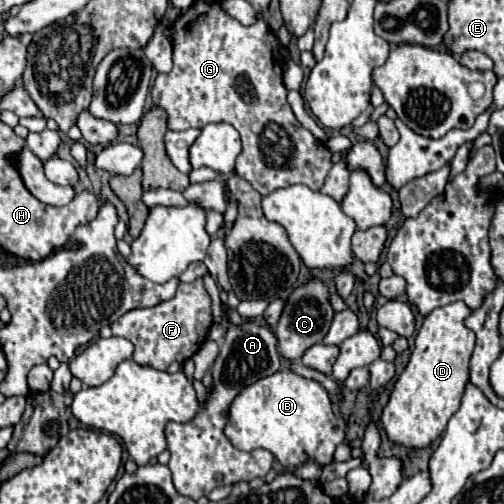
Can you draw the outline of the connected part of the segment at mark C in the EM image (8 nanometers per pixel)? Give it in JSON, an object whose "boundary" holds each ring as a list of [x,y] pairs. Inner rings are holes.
{"boundary":[[[312,279],[304,287],[296,289],[286,299],[286,307],[278,323],[278,347],[280,347],[282,357],[288,361],[300,359],[312,345],[320,343],[326,337],[332,317],[334,317],[334,309],[330,307],[330,301],[328,301],[328,287],[322,281]]]}

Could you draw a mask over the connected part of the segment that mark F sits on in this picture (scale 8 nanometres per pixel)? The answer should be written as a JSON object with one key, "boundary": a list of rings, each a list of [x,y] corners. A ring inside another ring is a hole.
{"boundary":[[[198,277],[192,283],[180,283],[176,295],[168,301],[162,301],[154,307],[132,309],[124,313],[118,321],[112,323],[112,333],[124,337],[134,345],[134,361],[152,365],[154,369],[168,369],[172,361],[184,363],[190,359],[200,345],[206,341],[212,325],[212,301],[210,295]]]}

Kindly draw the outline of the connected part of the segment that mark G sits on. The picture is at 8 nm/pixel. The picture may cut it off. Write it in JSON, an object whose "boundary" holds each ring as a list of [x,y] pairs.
{"boundary":[[[198,1],[174,23],[172,47],[174,67],[170,73],[158,75],[150,91],[154,105],[160,105],[168,113],[168,129],[184,131],[190,127],[202,129],[208,123],[230,123],[240,133],[244,147],[236,159],[236,173],[246,179],[260,195],[270,195],[296,183],[308,185],[312,191],[322,187],[326,173],[332,167],[332,153],[296,121],[286,101],[288,91],[282,83],[282,47],[276,33],[264,21],[264,13],[258,13],[256,23],[246,27],[228,17],[216,1]]]}

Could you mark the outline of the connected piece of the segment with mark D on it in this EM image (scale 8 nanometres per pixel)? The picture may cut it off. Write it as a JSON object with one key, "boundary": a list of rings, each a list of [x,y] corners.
{"boundary":[[[454,301],[442,309],[434,309],[424,319],[416,335],[416,347],[410,361],[394,383],[390,399],[380,417],[380,425],[390,441],[406,447],[426,447],[444,433],[450,415],[458,411],[470,379],[470,357],[476,345],[474,331],[464,325],[470,313],[470,307]]]}

